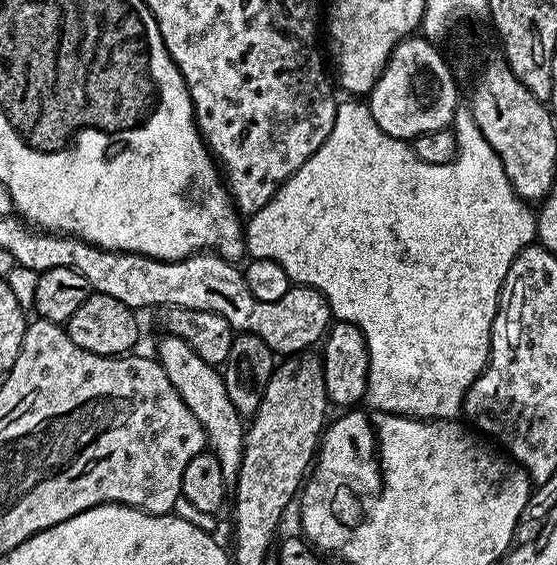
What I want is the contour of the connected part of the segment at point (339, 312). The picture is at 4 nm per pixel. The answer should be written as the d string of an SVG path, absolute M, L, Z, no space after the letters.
M357 99L345 100L337 106L331 135L327 135L323 147L319 147L319 151L315 151L315 155L311 155L311 159L307 159L307 163L299 167L299 171L295 171L295 175L282 181L279 191L275 191L273 198L244 222L245 253L254 261L271 259L279 263L279 267L287 271L293 285L306 285L318 289L327 299L330 314L336 320L351 323L359 327L359 331L363 331L369 348L369 382L365 401L370 410L379 413L398 413L401 417L418 419L456 418L462 412L471 383L479 379L486 363L489 362L489 336L501 303L501 290L505 288L505 280L511 271L511 263L515 263L517 256L528 245L537 241L537 213L529 210L532 208L522 201L511 187L499 155L477 130L472 113L461 111L455 118L457 157L451 163L432 165L423 163L415 155L408 140L387 135L383 127L375 123L368 104L361 102L360 105L357 102L360 100Z

